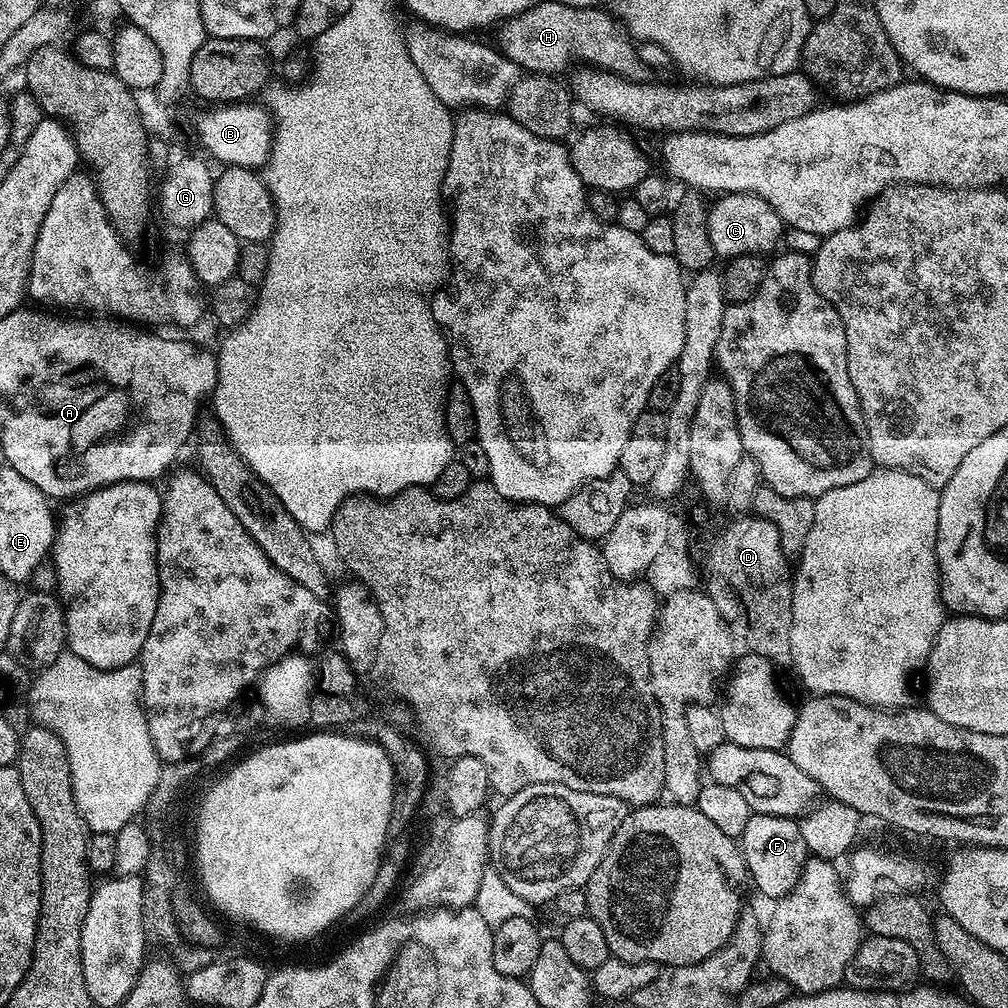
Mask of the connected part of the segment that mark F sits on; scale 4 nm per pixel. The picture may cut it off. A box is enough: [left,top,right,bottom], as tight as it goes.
[738,814,810,896]

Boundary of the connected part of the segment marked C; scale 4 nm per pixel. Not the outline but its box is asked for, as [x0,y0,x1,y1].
[708,192,786,258]

